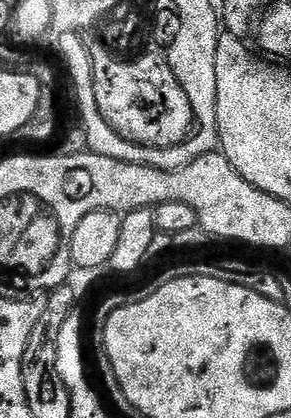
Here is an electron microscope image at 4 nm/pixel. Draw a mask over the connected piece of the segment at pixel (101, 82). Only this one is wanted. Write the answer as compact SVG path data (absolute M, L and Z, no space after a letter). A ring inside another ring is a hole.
M102 44L91 45L88 54L93 68L94 96L102 118L121 139L138 146L152 147L154 150L174 149L191 135L194 128L194 113L187 93L176 80L169 59L161 53L155 53L128 61L128 58L115 56Z

